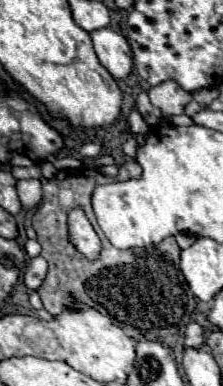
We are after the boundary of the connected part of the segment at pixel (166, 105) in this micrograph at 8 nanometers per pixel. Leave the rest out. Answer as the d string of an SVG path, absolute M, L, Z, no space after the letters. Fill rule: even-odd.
M164 81L148 89L150 103L160 111L160 123L168 123L168 117L184 113L184 107L192 101L192 95L178 87L174 81Z

